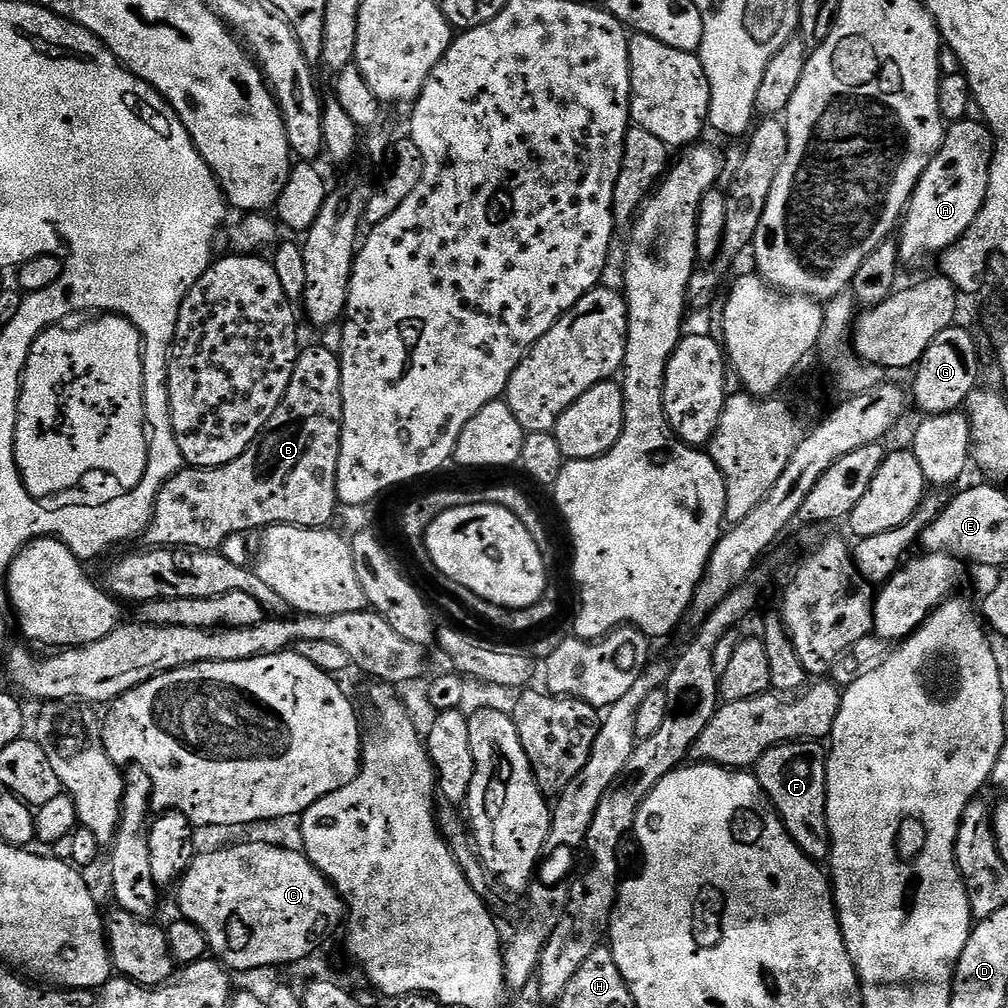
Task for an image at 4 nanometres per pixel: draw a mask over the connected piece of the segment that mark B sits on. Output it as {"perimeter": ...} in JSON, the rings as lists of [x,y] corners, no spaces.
{"perimeter":[[[307,348],[301,351],[300,357],[296,360],[294,374],[290,378],[290,386],[270,422],[254,438],[254,442],[241,454],[237,460],[224,464],[220,468],[190,468],[181,467],[179,472],[174,473],[162,486],[162,490],[156,499],[156,505],[152,511],[152,521],[148,523],[146,540],[152,548],[182,548],[185,550],[195,550],[197,552],[214,552],[220,550],[223,543],[231,535],[251,534],[255,528],[265,530],[274,524],[288,524],[294,527],[319,528],[331,525],[332,518],[337,515],[338,501],[336,499],[336,475],[338,474],[338,454],[340,453],[340,439],[342,438],[342,422],[344,421],[344,411],[342,410],[342,370],[340,369],[340,357],[335,351],[328,348]]]}

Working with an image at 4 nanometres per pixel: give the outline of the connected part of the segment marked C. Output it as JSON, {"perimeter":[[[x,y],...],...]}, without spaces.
{"perimeter":[[[236,844],[233,848],[216,848],[213,852],[201,851],[192,860],[186,874],[180,880],[176,892],[176,904],[180,907],[179,915],[185,920],[196,924],[202,934],[206,934],[208,951],[215,959],[219,960],[225,968],[233,973],[240,971],[253,970],[254,967],[274,967],[283,969],[283,964],[296,964],[307,961],[309,957],[317,955],[316,947],[335,930],[336,927],[343,925],[346,920],[346,905],[341,898],[340,893],[332,882],[325,878],[316,867],[309,862],[308,857],[303,851],[292,848],[275,848],[272,844]]]}

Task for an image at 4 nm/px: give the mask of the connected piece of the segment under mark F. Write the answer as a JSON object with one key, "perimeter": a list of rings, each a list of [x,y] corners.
{"perimeter":[[[793,742],[779,744],[754,766],[756,781],[768,796],[776,813],[784,821],[790,838],[811,860],[824,862],[832,850],[832,835],[828,829],[828,787],[826,786],[825,749],[816,742]]]}

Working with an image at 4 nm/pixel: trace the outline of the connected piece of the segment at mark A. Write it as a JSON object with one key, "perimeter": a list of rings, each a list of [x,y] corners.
{"perimeter":[[[965,118],[953,123],[945,131],[944,141],[938,150],[938,154],[926,166],[922,178],[916,183],[916,189],[912,191],[912,199],[908,201],[907,209],[902,217],[902,227],[898,232],[900,246],[900,258],[905,265],[914,264],[918,260],[924,260],[927,256],[939,257],[946,251],[978,218],[982,210],[984,200],[988,196],[988,183],[990,182],[990,166],[992,155],[996,153],[996,140],[992,136],[992,130],[979,119]]]}

